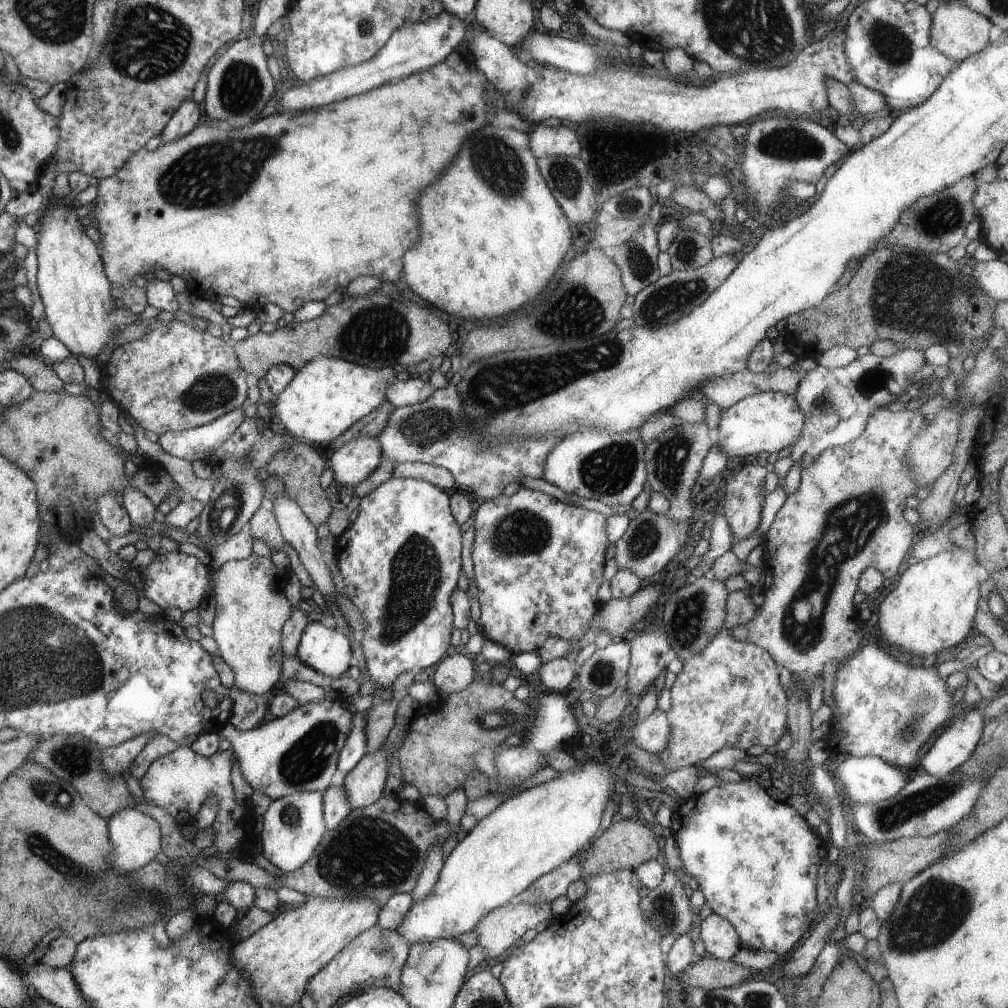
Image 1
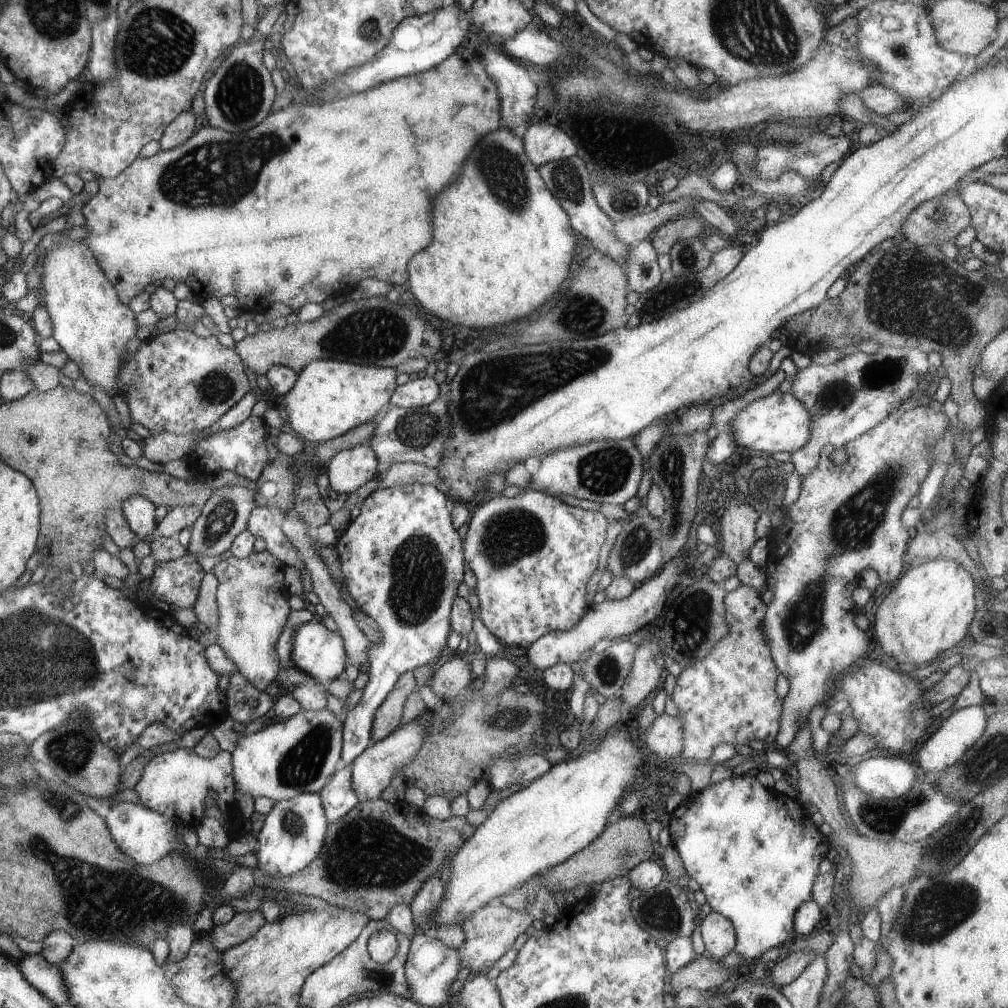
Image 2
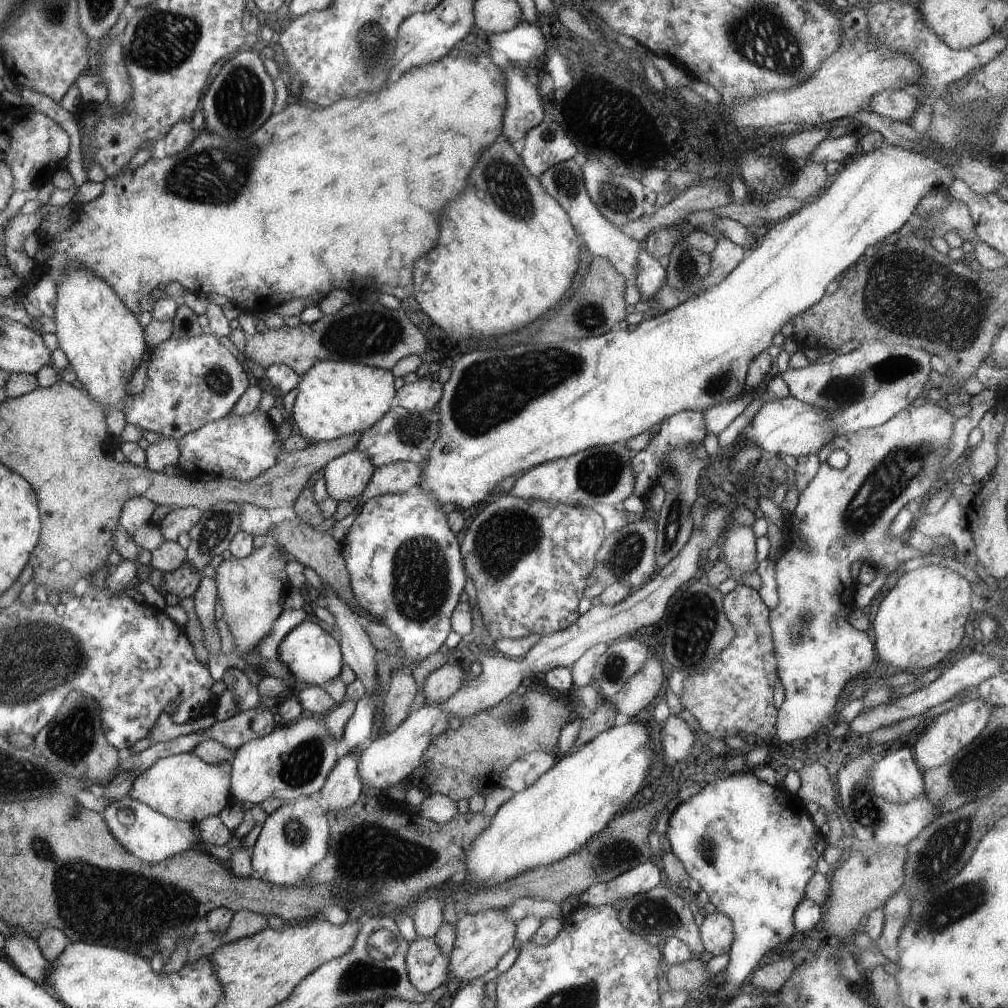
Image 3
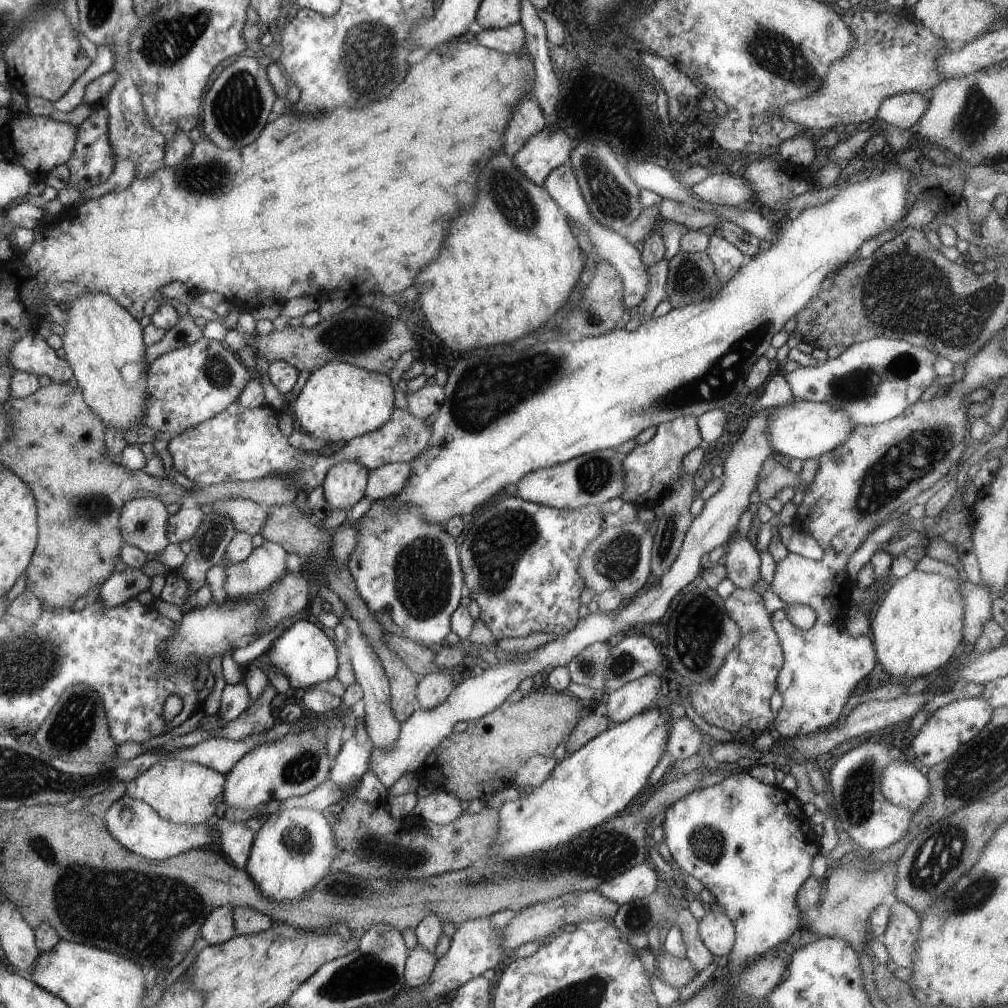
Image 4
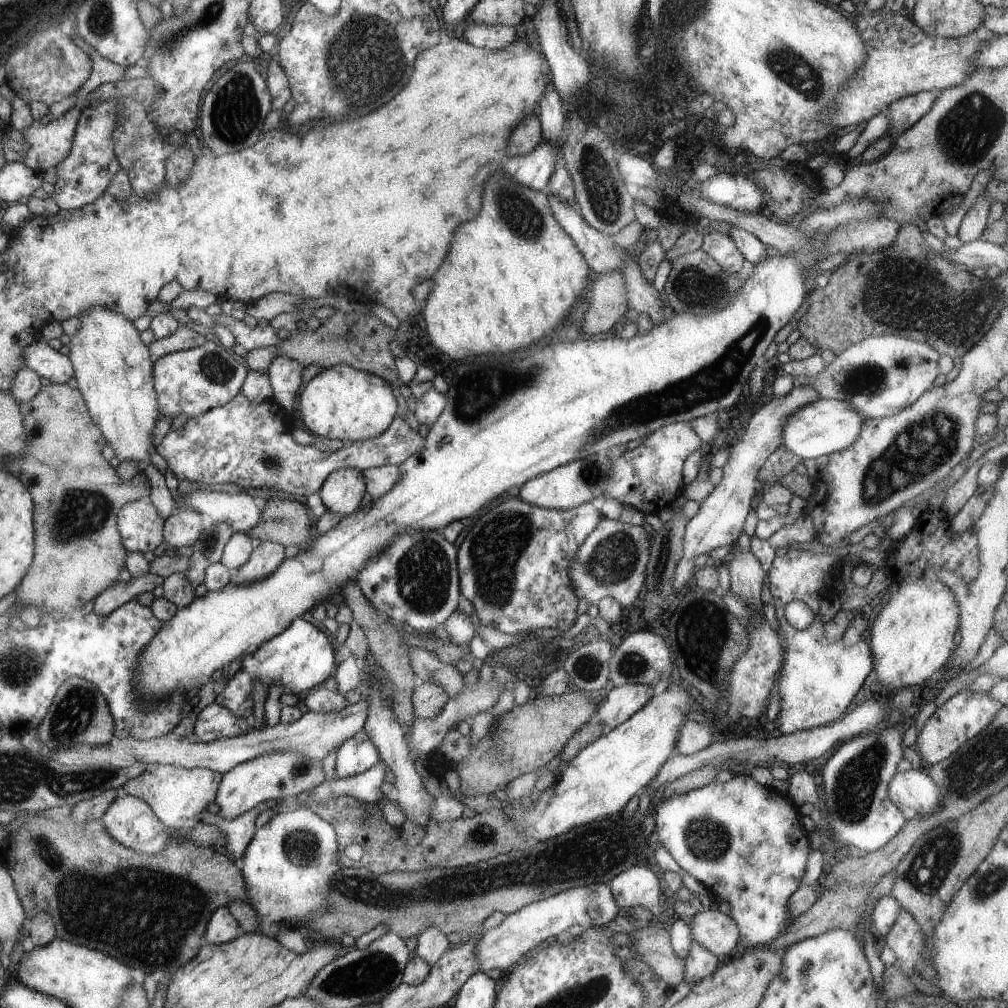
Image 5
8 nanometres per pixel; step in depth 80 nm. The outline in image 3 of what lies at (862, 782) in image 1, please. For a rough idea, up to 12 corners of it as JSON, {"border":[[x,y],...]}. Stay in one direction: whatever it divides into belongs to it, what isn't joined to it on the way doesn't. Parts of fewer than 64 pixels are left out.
{"border":[[896,745],[874,765],[874,794],[897,805],[925,794],[913,749]]}

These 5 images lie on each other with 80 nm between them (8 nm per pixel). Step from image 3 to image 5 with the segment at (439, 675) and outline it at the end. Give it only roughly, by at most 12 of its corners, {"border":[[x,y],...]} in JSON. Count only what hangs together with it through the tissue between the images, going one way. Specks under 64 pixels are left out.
{"border":[[420,681],[411,696],[415,716],[433,719],[448,692]]}

